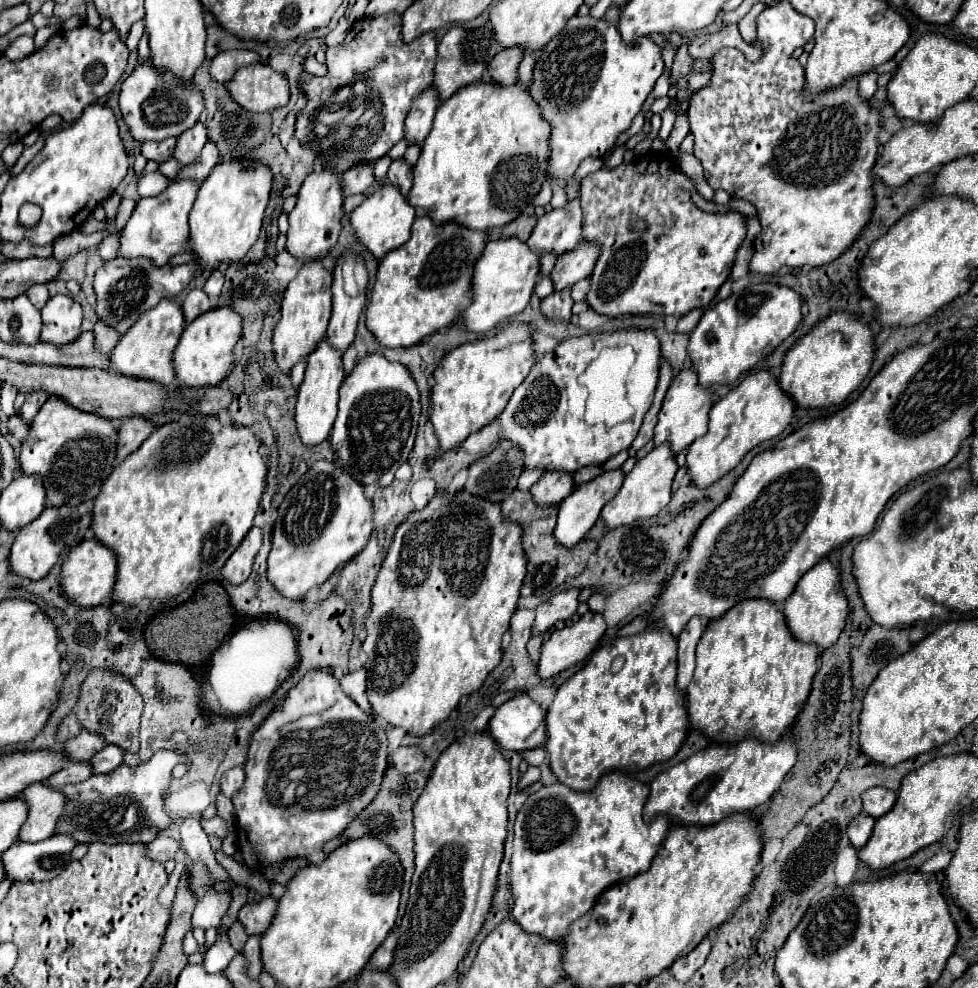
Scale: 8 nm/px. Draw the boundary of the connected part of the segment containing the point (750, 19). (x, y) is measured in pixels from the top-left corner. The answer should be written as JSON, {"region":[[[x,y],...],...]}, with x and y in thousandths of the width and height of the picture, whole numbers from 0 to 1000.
{"region":[[[782,2],[770,4],[770,8],[762,14],[762,18],[756,22],[756,32],[764,45],[770,45],[774,40],[774,16],[784,8]]]}

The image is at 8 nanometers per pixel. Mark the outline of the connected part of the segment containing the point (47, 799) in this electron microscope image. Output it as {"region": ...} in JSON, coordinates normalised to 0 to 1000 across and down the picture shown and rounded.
{"region":[[[38,791],[21,802],[21,808],[28,810],[30,826],[21,836],[19,850],[24,852],[42,852],[56,844],[56,834],[62,826],[66,806],[60,800],[48,798]]]}

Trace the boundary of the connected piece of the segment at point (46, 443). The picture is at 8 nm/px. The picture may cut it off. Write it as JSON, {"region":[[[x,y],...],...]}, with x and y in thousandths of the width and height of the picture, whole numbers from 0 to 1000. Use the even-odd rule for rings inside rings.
{"region":[[[50,403],[30,431],[30,441],[21,447],[19,472],[26,480],[40,480],[48,496],[48,514],[81,512],[95,506],[113,476],[120,472],[120,435],[111,425],[77,415],[62,403]]]}

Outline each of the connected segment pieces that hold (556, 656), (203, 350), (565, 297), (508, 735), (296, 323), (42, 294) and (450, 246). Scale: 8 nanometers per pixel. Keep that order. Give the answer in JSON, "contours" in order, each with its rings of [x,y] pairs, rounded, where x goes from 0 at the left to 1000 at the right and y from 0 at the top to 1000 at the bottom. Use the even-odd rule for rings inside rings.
{"contours":[[[[600,619],[588,632],[567,638],[553,656],[553,668],[549,672],[549,682],[559,688],[574,678],[596,670],[610,654],[619,642],[621,632],[615,621]]],[[[220,312],[199,322],[185,338],[177,358],[177,372],[183,391],[208,393],[222,391],[232,381],[238,366],[238,352],[246,342],[246,320],[238,312]]],[[[576,294],[576,296],[565,296],[563,300],[559,300],[557,304],[553,304],[553,318],[561,324],[578,324],[582,326],[584,322],[584,294]]],[[[531,700],[506,717],[500,743],[516,759],[533,761],[555,755],[559,749],[557,721],[539,700]]],[[[326,263],[314,265],[306,271],[304,279],[296,285],[287,308],[287,324],[279,332],[279,360],[287,377],[298,379],[300,370],[314,362],[324,348],[332,342],[332,334],[338,322],[338,277]]],[[[34,287],[28,296],[26,296],[28,300],[30,300],[30,304],[32,304],[32,308],[36,310],[36,312],[44,312],[46,310],[46,306],[50,304],[50,294],[48,294],[48,287]]],[[[439,219],[426,221],[418,245],[388,265],[373,316],[373,330],[383,344],[394,352],[416,352],[461,330],[482,306],[482,277],[494,249],[496,235],[492,233],[471,231],[465,225],[447,229]]]]}

